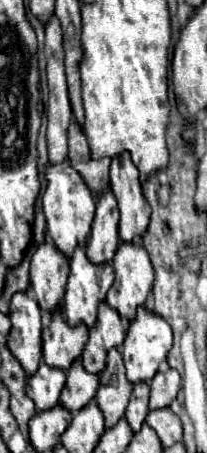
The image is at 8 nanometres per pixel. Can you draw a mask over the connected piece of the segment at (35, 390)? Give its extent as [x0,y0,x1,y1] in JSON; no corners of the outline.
[25,362,65,410]

